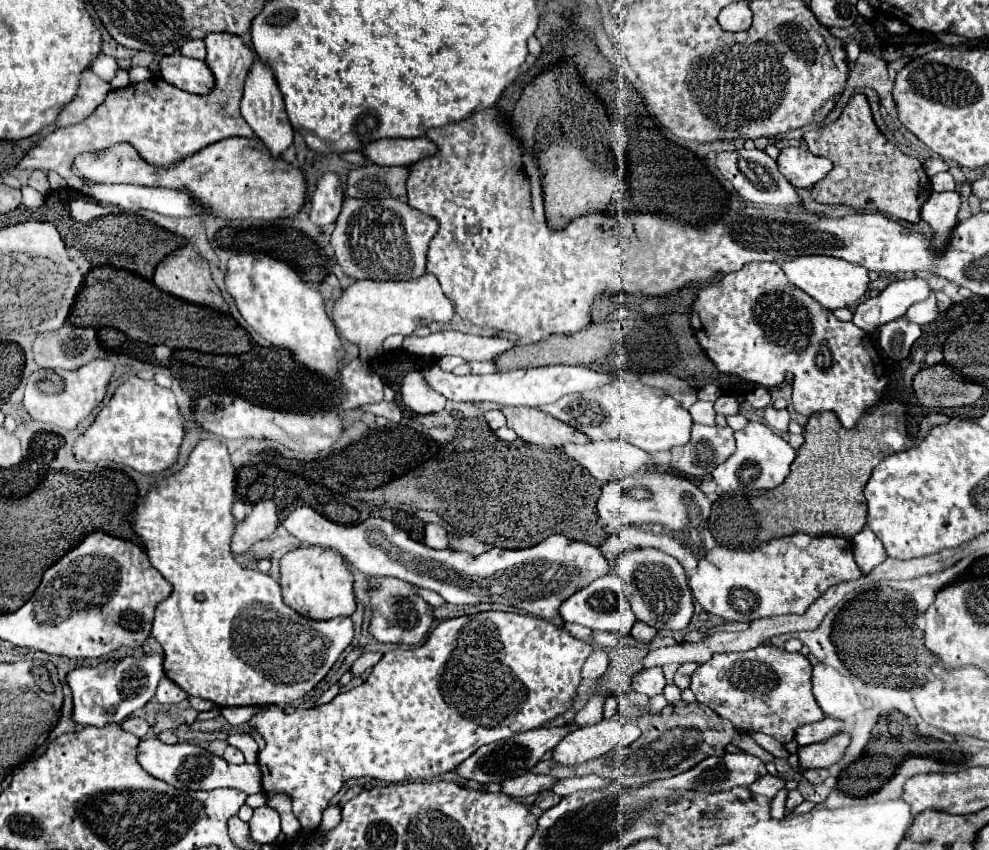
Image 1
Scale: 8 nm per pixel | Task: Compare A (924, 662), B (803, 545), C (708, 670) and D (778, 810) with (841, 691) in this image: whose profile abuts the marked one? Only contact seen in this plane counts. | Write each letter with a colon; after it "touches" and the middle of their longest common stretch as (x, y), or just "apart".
A: touches (831, 666)
B: apart
C: touches (813, 695)
D: apart

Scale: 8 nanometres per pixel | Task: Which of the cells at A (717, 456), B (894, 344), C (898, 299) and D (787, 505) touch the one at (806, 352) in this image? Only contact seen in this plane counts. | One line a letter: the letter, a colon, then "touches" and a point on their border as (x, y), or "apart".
A: apart
B: touches (879, 348)
C: touches (860, 327)
D: touches (838, 419)

